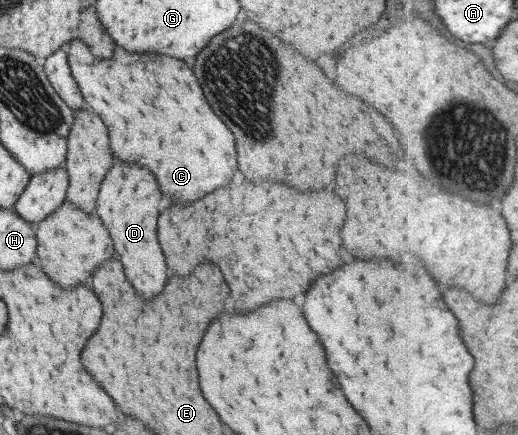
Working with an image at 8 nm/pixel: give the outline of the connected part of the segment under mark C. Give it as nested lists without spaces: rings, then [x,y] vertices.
[[[82,41],[67,45],[66,52],[83,98],[108,127],[114,155],[152,171],[170,201],[192,203],[230,183],[236,171],[234,135],[214,115],[184,61],[154,53],[128,53],[120,47],[114,57],[98,61]]]

